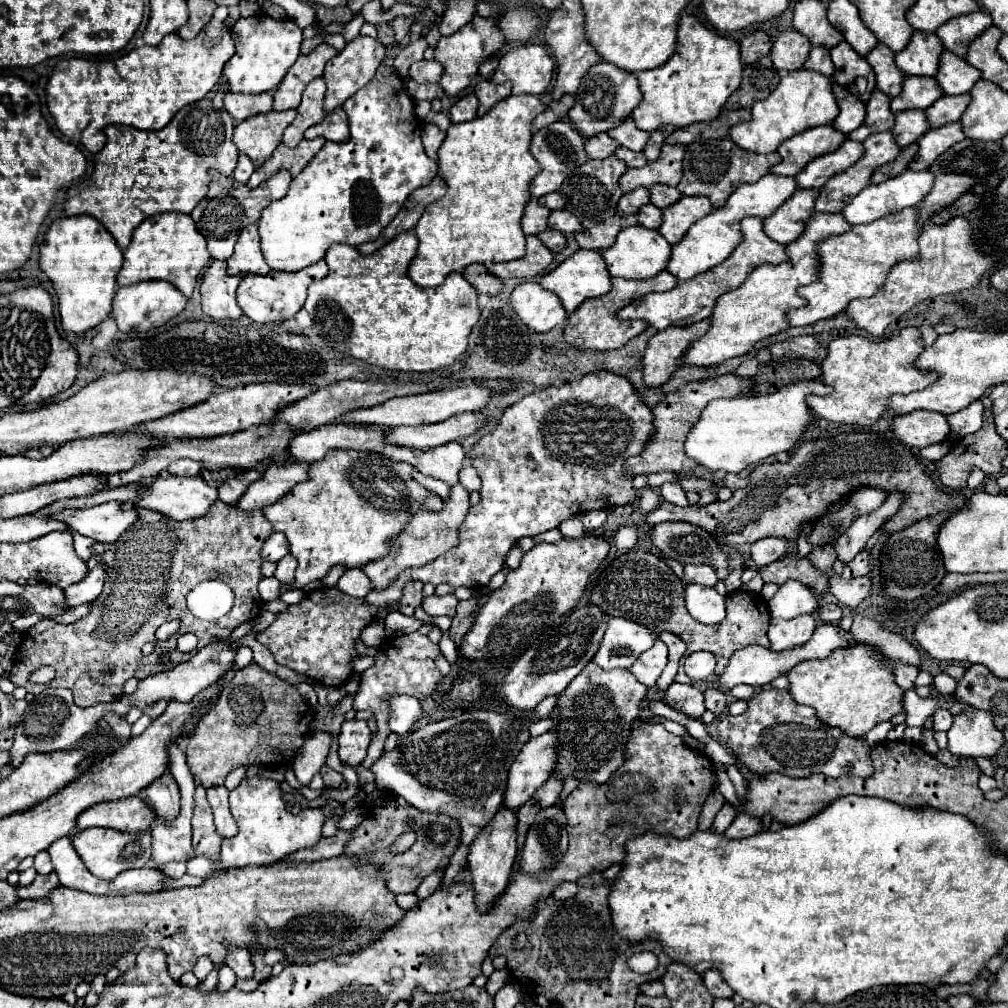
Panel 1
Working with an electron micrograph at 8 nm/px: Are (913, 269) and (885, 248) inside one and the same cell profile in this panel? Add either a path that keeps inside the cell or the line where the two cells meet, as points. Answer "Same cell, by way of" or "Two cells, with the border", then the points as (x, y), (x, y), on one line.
Two cells, with the border (861, 298), (870, 298), (873, 294), (876, 294), (883, 287), (889, 270), (897, 262), (913, 259), (919, 255), (917, 234), (921, 230), (922, 225)

